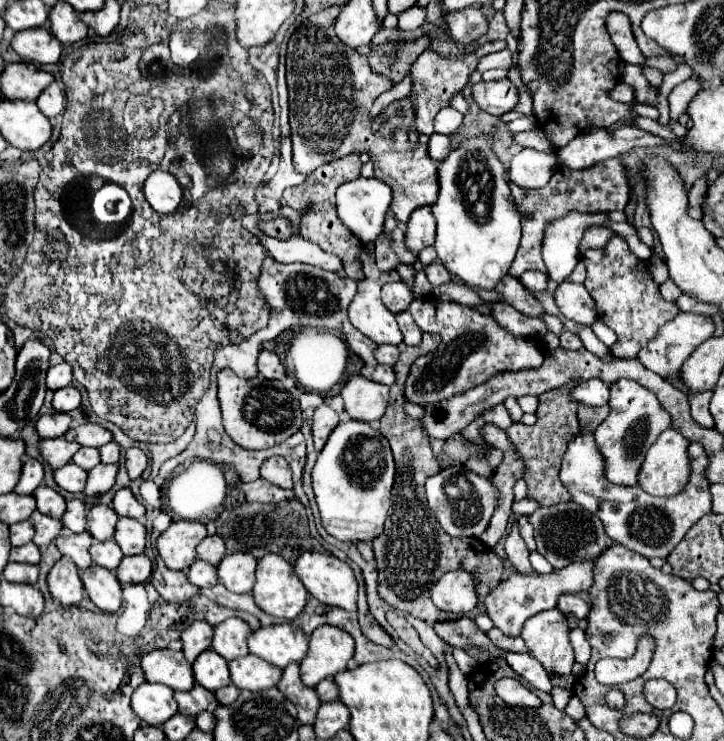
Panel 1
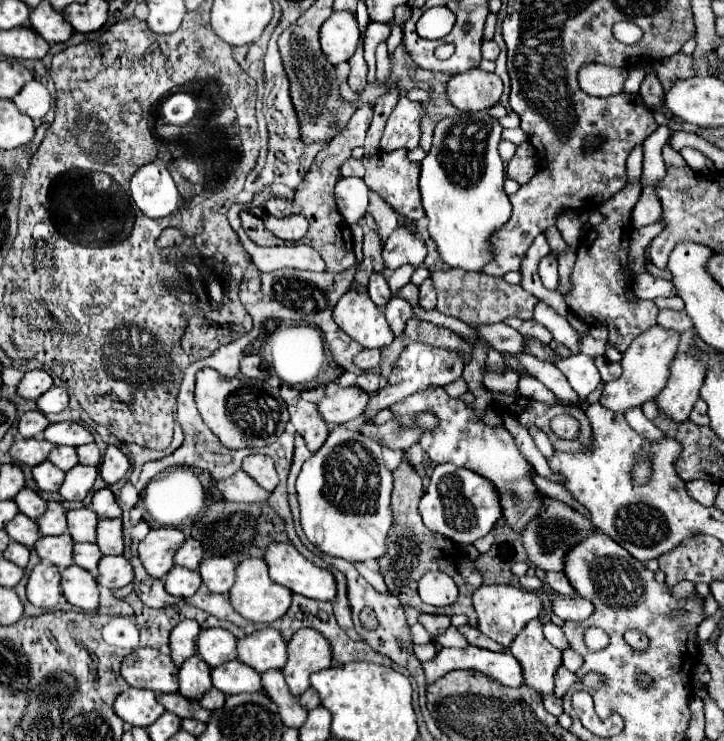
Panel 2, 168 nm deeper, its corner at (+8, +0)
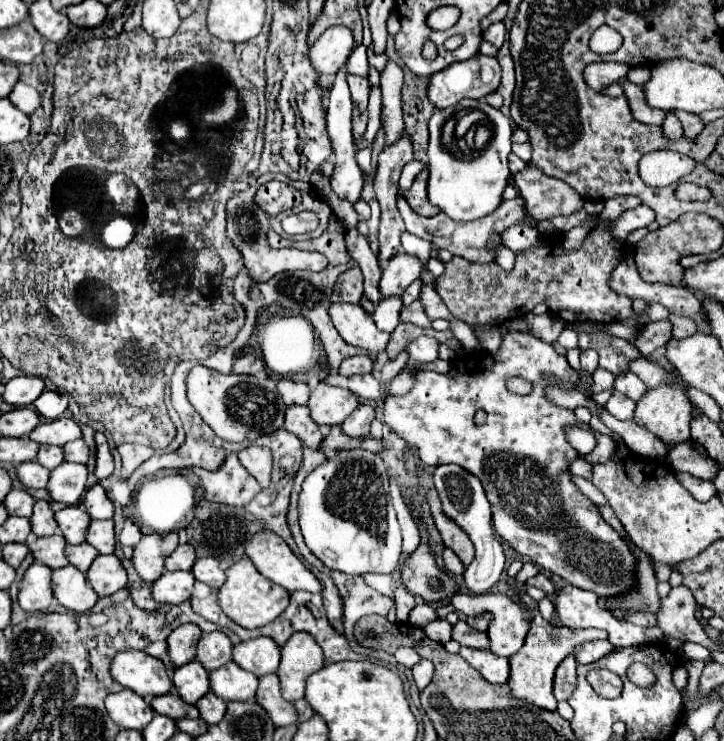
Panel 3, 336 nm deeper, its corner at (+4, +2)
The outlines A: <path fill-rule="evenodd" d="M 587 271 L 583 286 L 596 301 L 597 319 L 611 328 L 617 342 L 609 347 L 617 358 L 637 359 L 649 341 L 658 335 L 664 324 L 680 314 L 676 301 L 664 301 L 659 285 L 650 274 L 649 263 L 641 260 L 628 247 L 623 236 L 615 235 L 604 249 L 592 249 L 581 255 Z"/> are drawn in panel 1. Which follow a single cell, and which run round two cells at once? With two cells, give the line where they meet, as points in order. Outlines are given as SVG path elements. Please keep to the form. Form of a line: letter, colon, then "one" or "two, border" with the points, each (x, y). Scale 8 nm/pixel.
A: one

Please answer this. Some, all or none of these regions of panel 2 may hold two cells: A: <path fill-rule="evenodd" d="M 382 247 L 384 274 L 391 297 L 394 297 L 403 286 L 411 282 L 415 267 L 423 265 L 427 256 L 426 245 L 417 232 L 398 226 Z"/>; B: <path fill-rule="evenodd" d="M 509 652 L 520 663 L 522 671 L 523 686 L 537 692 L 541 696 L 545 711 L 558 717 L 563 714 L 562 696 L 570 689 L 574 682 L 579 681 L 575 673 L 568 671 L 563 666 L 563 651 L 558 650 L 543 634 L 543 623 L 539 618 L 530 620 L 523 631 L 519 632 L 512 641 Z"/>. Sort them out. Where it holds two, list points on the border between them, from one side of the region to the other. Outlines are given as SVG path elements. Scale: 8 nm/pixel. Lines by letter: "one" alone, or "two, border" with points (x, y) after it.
A: two, border (414, 267), (407, 263), (386, 274)
B: two, border (562, 665), (553, 675), (552, 689), (560, 699)

